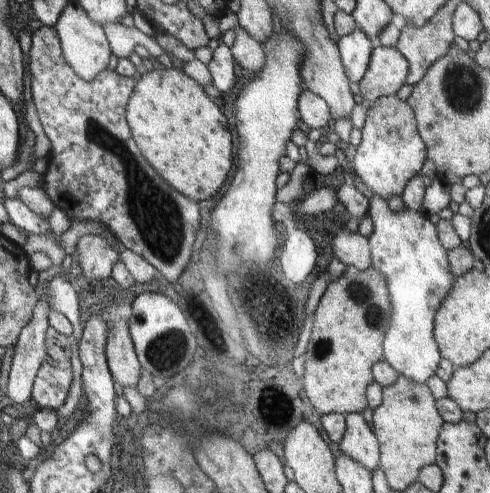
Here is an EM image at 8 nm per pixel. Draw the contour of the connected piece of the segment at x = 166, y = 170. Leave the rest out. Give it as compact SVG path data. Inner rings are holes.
M157 68L143 74L135 82L129 102L125 106L125 120L141 156L171 188L175 188L177 192L181 192L193 202L207 200L221 188L225 176L231 170L231 158L229 158L231 134L227 128L225 116L209 100L205 90L197 82L193 82L189 76L185 76L183 72L175 68Z

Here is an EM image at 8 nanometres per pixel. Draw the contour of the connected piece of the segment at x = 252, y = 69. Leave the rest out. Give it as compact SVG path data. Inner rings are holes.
M235 28L235 42L231 46L233 60L243 68L243 74L255 76L265 66L265 50L263 44L251 38L251 34L243 32L241 28Z

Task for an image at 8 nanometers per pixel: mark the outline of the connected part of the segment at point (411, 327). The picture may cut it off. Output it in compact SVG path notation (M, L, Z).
M379 196L369 200L369 212L373 220L373 234L369 236L371 268L381 272L387 280L391 298L391 318L383 340L383 362L387 362L399 376L405 376L411 384L425 384L441 362L441 354L433 340L433 318L441 300L455 284L455 276L449 272L447 250L437 238L437 228L429 222L425 212L391 212L387 202Z

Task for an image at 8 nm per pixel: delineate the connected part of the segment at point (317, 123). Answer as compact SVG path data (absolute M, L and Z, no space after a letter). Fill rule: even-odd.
M301 92L297 98L297 118L309 126L319 130L331 128L331 114L325 100L321 100L313 92Z

